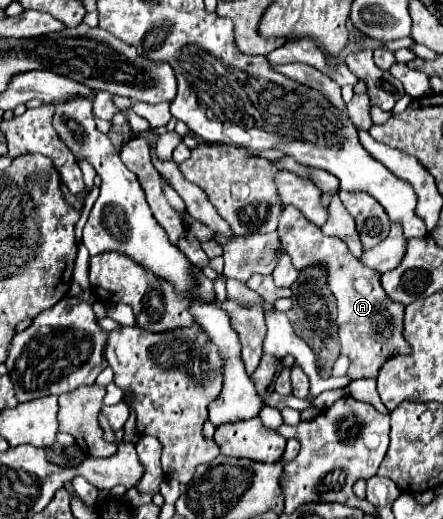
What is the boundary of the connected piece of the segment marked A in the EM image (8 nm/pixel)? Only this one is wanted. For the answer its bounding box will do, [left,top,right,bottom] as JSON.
[278,206,408,380]

